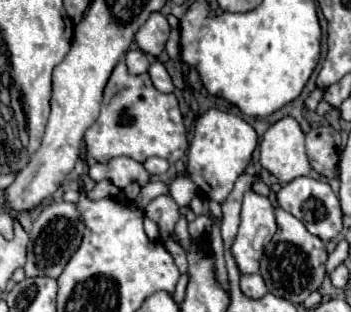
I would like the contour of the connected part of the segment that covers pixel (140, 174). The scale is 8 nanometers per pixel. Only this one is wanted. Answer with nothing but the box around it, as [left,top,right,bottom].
[89,156,151,190]

